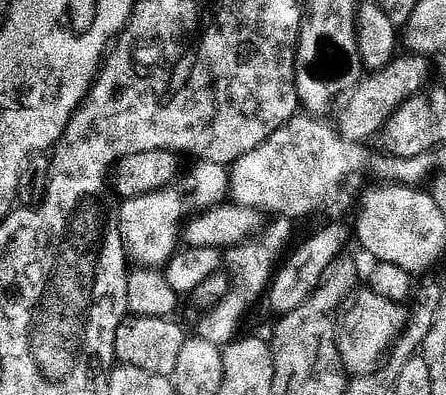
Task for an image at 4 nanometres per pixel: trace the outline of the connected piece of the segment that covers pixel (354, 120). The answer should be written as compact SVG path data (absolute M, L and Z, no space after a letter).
M405 54L396 57L390 64L382 67L378 72L374 72L364 77L357 86L353 98L344 108L339 109L337 119L340 129L347 128L346 139L351 142L367 142L370 136L375 136L384 131L389 118L412 96L418 95L424 88L423 84L429 74L430 61L426 56Z

